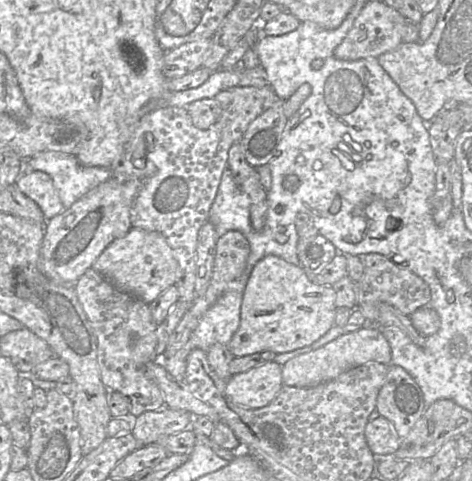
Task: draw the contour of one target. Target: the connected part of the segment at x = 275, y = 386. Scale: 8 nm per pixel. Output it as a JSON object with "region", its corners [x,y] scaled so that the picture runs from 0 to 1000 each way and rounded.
{"region":[[[570,751],[492,780],[481,790],[477,817],[502,844],[549,850],[568,842],[597,805],[597,763],[583,751]]]}

